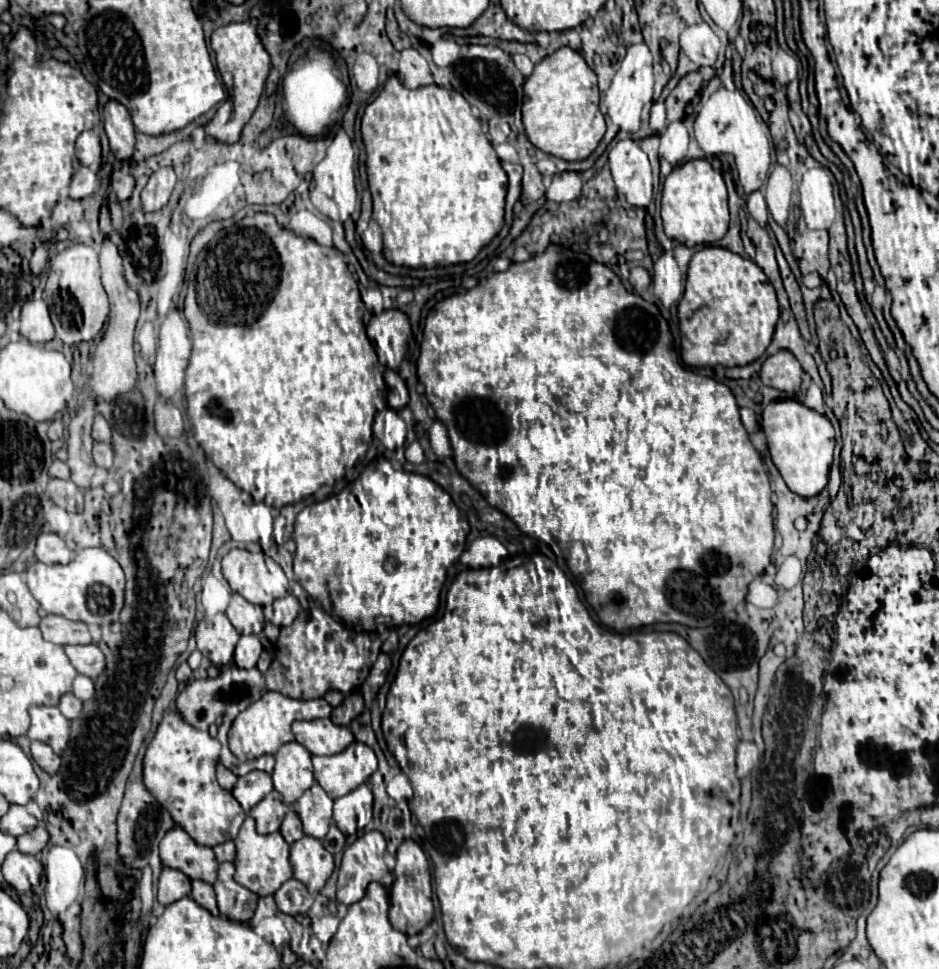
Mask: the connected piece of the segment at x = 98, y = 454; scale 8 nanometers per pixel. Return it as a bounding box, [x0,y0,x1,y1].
[92,443,114,469]

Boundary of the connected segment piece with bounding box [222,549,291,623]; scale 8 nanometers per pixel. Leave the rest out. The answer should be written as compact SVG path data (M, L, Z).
M232 549L224 559L222 559L222 573L228 579L232 591L240 593L246 601L252 601L263 608L266 622L271 623L266 618L266 613L272 610L274 599L291 595L288 591L288 579L282 571L282 567L266 556L264 552L251 553L246 549Z

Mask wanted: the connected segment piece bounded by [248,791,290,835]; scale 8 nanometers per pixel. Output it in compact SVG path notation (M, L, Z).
M270 791L258 805L248 811L248 815L256 821L256 831L260 835L268 835L280 829L288 809L290 807L282 801L282 795L278 791Z

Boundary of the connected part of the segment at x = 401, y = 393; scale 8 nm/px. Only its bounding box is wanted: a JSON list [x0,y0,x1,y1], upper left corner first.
[384,369,408,411]

